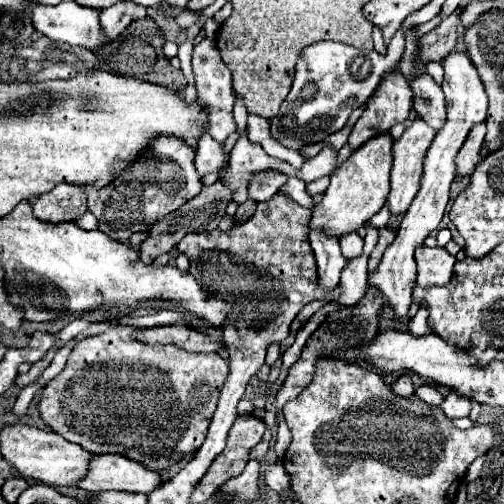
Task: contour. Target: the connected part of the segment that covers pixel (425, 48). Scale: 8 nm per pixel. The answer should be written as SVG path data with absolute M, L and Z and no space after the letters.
M458 12L450 14L442 24L438 24L434 30L430 30L422 44L420 44L420 54L424 62L430 60L442 60L456 44L458 38Z

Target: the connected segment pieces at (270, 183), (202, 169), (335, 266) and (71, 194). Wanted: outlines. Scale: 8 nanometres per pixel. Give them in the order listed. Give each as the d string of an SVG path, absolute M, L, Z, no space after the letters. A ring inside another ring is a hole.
M272 168L256 172L256 174L252 174L252 180L248 184L248 196L252 200L256 200L256 202L266 202L266 200L270 200L278 192L282 182L286 182L286 180L288 180L286 174L282 174L282 172L278 174Z
M202 128L202 136L198 138L198 148L196 148L196 158L194 158L194 164L200 176L208 172L218 172L226 164L228 156L230 152L224 150L224 144L210 138L206 128Z
M324 230L310 232L308 240L316 254L316 264L320 268L320 274L318 274L320 284L324 284L326 288L336 286L340 282L342 268L348 264L346 256L340 252L338 240L332 240L332 236L328 236Z
M60 184L44 196L36 196L32 200L34 216L40 220L48 220L52 224L58 222L74 222L82 212L86 212L86 194L82 186Z

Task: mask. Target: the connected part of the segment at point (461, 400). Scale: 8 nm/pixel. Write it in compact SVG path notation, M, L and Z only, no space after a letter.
M450 392L444 402L440 404L440 408L444 412L448 412L450 418L462 418L462 416L468 416L470 414L470 400L464 398L464 396L456 396L456 392Z

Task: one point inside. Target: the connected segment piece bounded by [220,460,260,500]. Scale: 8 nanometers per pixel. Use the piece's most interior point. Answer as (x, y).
(245, 486)

